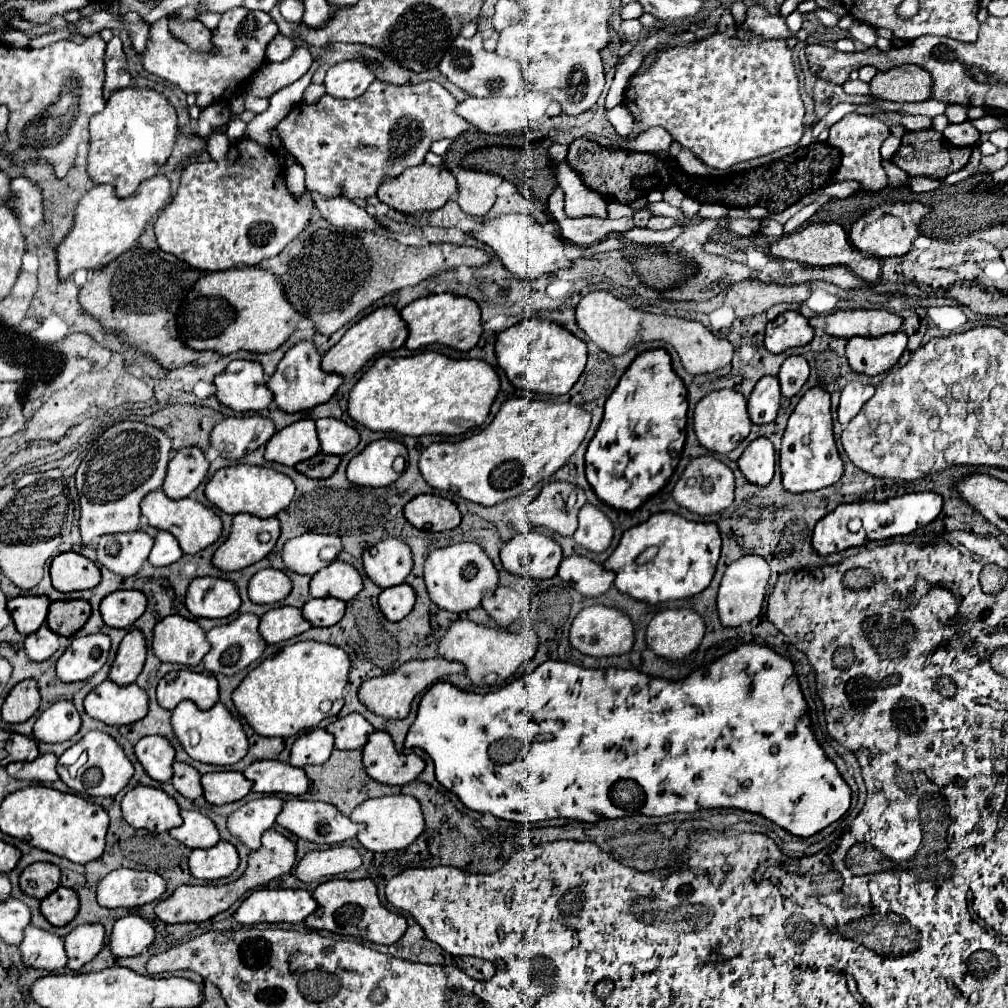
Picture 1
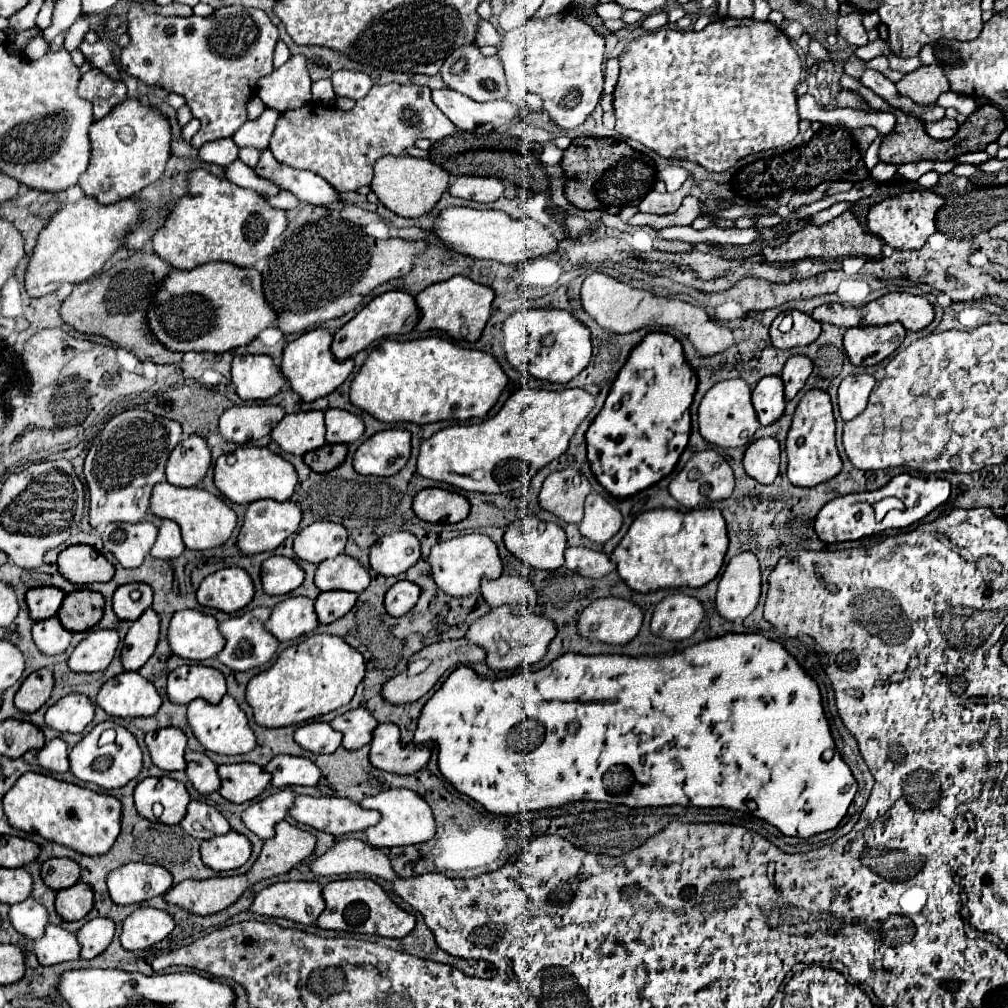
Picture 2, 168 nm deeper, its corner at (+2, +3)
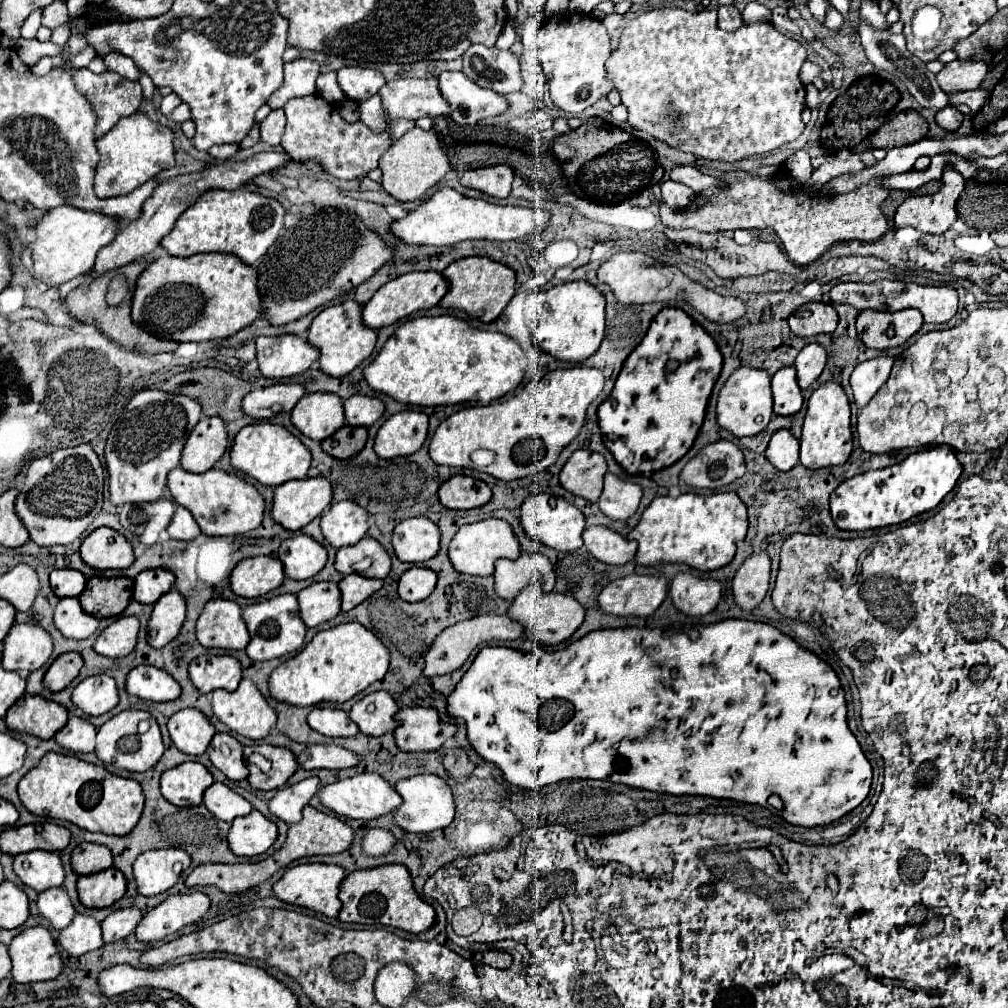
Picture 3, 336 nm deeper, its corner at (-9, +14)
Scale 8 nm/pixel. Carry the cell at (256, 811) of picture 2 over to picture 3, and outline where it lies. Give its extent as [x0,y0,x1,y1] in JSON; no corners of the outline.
[269,776,321,824]

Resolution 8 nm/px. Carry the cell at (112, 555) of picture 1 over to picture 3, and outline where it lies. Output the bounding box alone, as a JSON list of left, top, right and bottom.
[119,498,175,546]

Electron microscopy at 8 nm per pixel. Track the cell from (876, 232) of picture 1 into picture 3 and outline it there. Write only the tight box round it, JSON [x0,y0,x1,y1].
[895,168,963,234]

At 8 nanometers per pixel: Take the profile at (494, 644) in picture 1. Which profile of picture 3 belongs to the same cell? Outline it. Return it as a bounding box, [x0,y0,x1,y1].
[509,584,585,646]

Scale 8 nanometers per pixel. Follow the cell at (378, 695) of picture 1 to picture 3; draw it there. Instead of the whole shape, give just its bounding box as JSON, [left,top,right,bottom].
[425,614,523,676]

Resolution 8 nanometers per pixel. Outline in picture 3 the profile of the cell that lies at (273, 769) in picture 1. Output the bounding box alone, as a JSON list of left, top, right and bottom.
[297,744,359,770]

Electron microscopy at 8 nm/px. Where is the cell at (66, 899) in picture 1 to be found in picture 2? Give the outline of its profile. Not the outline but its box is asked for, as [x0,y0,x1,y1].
[56,883,94,921]

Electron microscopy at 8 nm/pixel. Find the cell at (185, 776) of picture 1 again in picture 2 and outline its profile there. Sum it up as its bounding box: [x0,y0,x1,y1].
[186,751,220,795]

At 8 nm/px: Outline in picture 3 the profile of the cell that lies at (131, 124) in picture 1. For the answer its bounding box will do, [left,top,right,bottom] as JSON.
[95,112,175,198]

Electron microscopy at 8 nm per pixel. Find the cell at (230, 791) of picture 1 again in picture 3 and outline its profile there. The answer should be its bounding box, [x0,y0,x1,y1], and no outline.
[245,744,299,790]

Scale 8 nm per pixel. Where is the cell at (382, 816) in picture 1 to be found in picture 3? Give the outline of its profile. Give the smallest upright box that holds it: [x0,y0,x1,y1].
[395,776,455,832]

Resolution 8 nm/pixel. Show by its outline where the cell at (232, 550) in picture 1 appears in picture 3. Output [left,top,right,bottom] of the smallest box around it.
[273,478,333,530]

